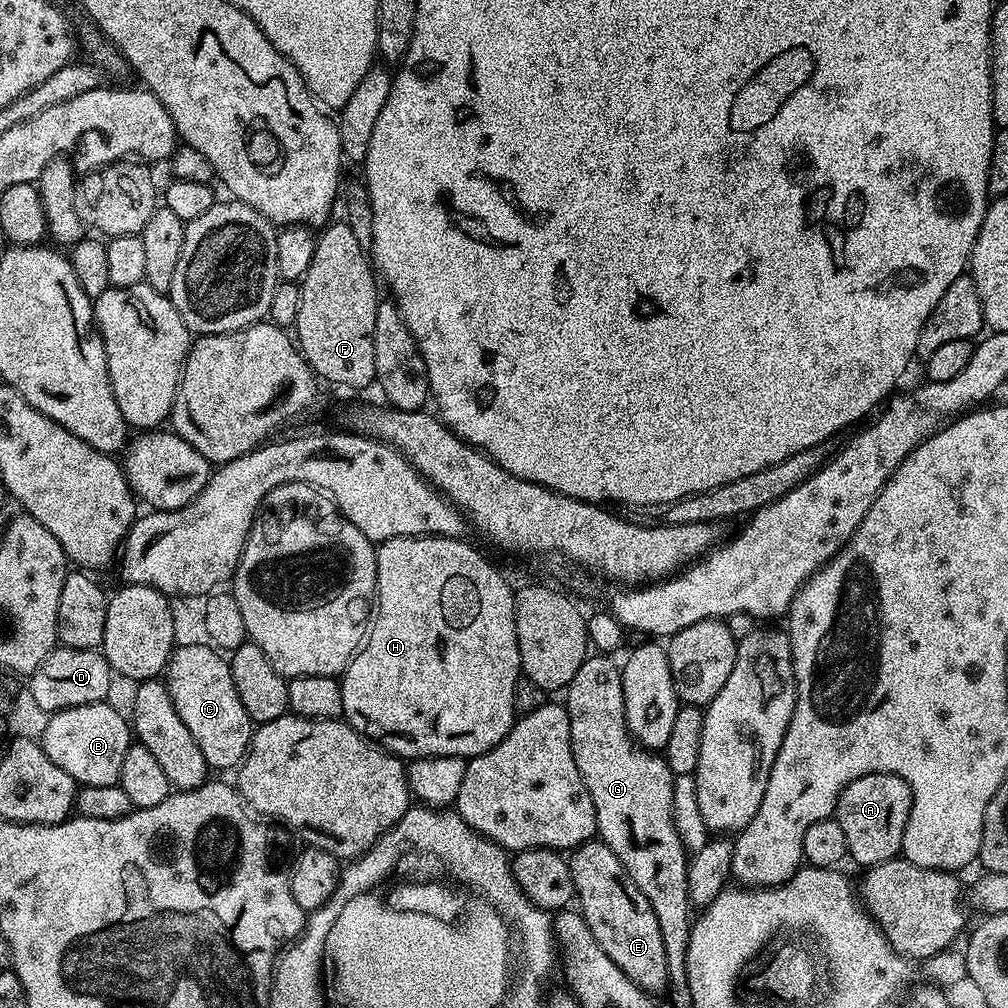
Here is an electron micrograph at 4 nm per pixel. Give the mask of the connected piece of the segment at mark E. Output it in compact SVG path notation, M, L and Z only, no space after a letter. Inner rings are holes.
M599 838L587 840L586 843L571 849L567 861L570 866L570 878L574 878L575 899L578 904L580 900L578 911L584 917L586 926L590 926L590 934L594 934L598 946L606 950L606 954L639 988L649 994L663 993L670 984L668 948L664 945L664 932L660 929L662 921L654 918L654 906L646 902L646 894L642 894L642 890L634 886L634 878L626 874L622 862L618 862L614 855L614 850L610 850L610 846L606 846Z

